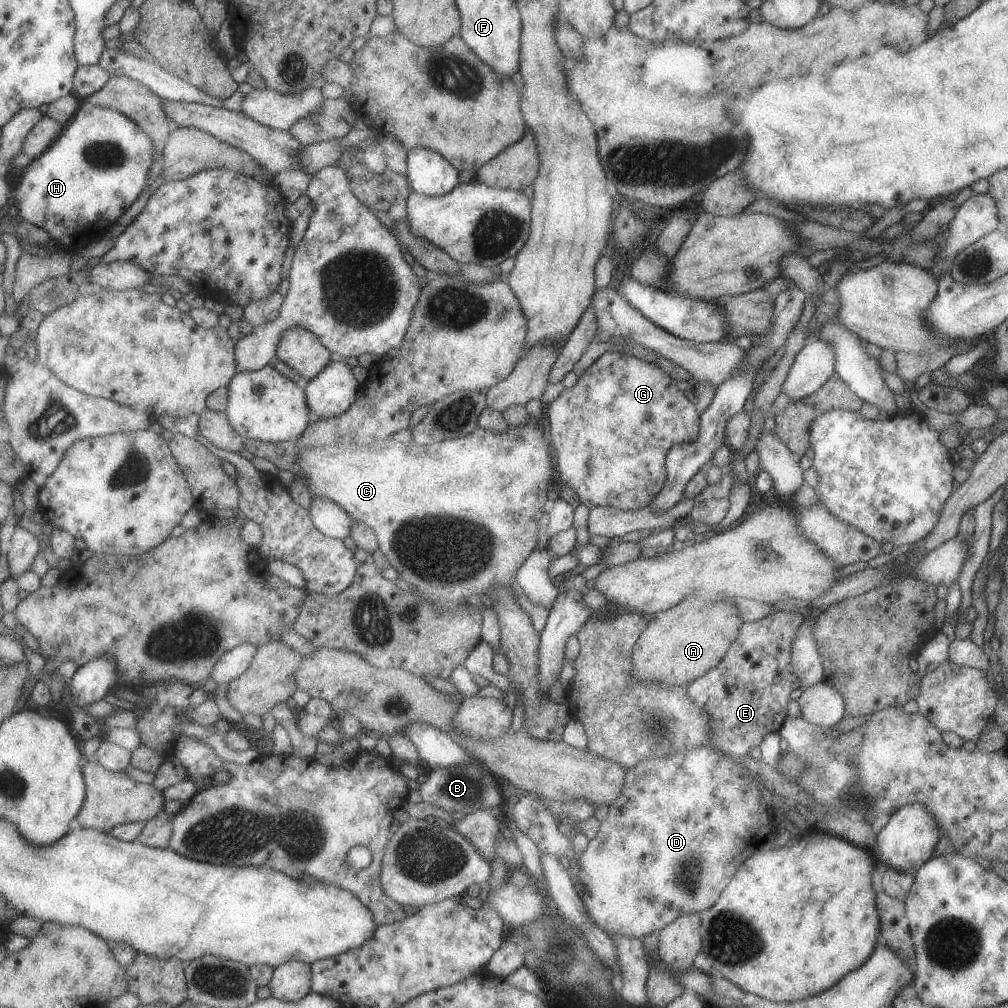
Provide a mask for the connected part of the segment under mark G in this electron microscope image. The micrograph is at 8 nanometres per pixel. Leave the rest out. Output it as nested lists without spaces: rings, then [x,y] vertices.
[[[615,351],[603,352],[589,368],[585,368],[572,388],[560,391],[557,399],[545,407],[544,417],[549,424],[561,483],[574,488],[587,509],[607,506],[627,511],[648,507],[651,498],[663,488],[667,450],[673,444],[694,442],[699,434],[697,408],[659,366]]]

